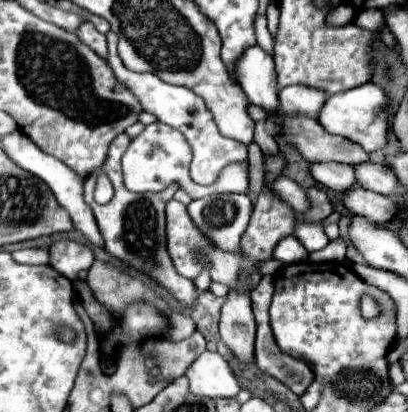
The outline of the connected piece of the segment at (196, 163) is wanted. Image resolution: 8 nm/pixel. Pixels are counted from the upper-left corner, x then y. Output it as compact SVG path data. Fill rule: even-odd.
M113 31L107 33L107 41L109 41L109 65L113 67L113 73L117 75L117 79L121 79L139 99L141 105L145 107L145 111L153 113L161 123L167 123L171 127L175 127L177 131L181 131L191 147L193 147L193 161L191 161L191 179L199 185L211 185L217 175L221 173L221 169L229 163L235 161L245 161L247 159L247 145L239 143L235 139L223 137L213 121L213 115L209 113L205 101L195 95L191 89L187 87L179 87L179 85L169 85L165 81L161 81L157 75L153 73L135 73L131 69L127 69L121 61L121 57L117 55L117 35Z

